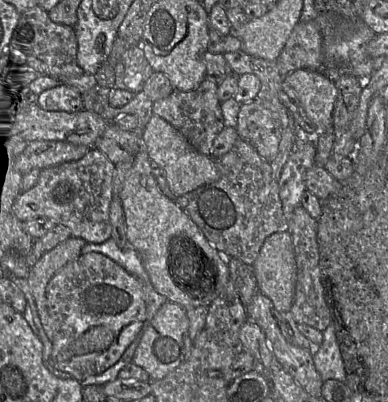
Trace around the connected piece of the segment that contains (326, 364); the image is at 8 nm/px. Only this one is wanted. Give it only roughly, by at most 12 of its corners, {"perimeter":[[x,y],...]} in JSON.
{"perimeter":[[331,322],[322,344],[313,349],[315,368],[324,382],[346,382]]}

